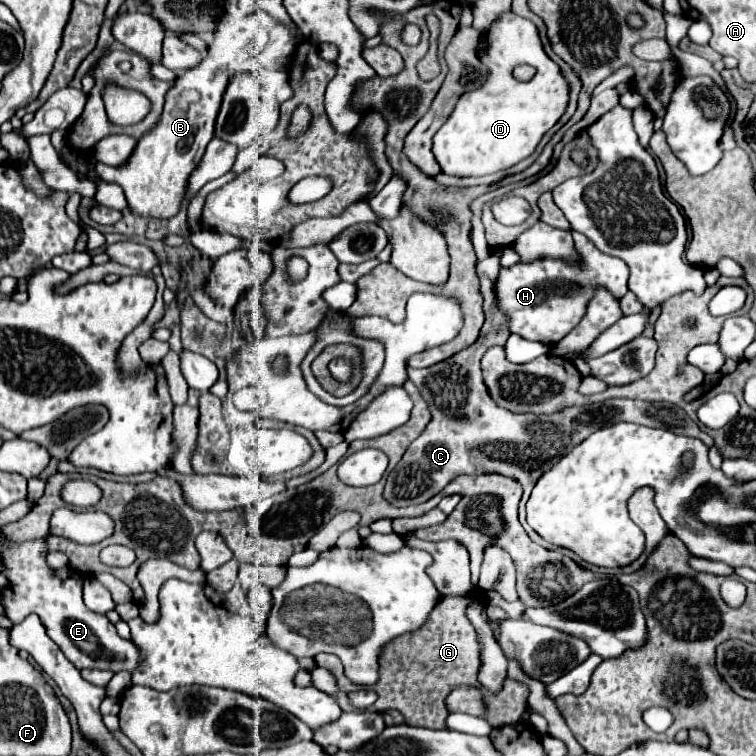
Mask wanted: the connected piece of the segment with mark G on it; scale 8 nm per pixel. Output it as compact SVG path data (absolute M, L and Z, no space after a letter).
M456 596L443 597L430 613L428 621L418 630L418 634L402 634L402 638L396 638L394 642L388 642L382 648L382 660L380 660L380 672L378 672L378 682L370 686L376 694L378 700L368 708L370 712L384 712L384 710L398 710L404 714L406 724L410 726L422 726L422 728L446 728L446 718L448 718L448 708L446 708L446 698L456 686L478 687L477 673L480 660L480 644L476 640L474 630L465 630L465 619L467 606L474 601L465 601Z

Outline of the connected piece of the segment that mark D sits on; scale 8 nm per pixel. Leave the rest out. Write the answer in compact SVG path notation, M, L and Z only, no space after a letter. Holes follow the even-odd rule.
M512 12L502 14L492 22L490 30L486 30L484 38L486 38L486 48L482 52L478 52L478 60L482 60L482 64L488 68L488 78L482 82L482 86L476 86L476 88L468 90L466 94L462 94L462 98L458 98L450 118L432 138L434 158L438 160L442 172L452 174L452 176L496 174L496 172L508 170L514 164L518 164L520 160L528 158L536 150L542 136L566 112L568 100L570 100L570 84L562 76L560 66L554 60L550 60L548 54L544 52L540 36L538 36L538 28L530 20L516 16ZM520 64L528 64L528 66L536 68L536 74L532 80L520 82L514 78L512 70Z

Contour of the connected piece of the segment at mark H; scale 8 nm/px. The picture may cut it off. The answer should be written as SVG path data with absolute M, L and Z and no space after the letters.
M574 232L576 250L582 254L580 266L570 266L560 260L538 260L530 264L514 264L502 268L494 286L498 308L508 318L508 332L526 340L536 340L548 346L560 342L584 316L586 304L594 294L594 286L608 288L616 298L628 292L628 266L614 256L602 254L584 234Z

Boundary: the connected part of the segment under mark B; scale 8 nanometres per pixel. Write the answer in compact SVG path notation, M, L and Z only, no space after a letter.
M222 24L212 34L212 42L208 44L206 56L202 62L186 72L180 72L170 90L166 92L164 110L154 130L148 130L136 144L134 154L122 166L106 166L96 164L96 174L106 182L116 182L122 186L130 210L140 216L150 218L172 218L180 202L186 194L186 182L190 172L198 166L206 144L214 136L214 122L222 104L222 96L230 78L242 72L254 72L258 62L254 58L246 58L242 54L234 54L236 42L246 42L250 38L248 30L240 24Z

